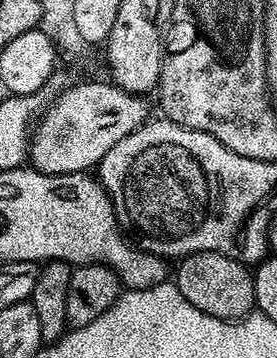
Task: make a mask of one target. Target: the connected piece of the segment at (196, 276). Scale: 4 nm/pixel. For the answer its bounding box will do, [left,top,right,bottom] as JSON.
[173,251,256,321]

